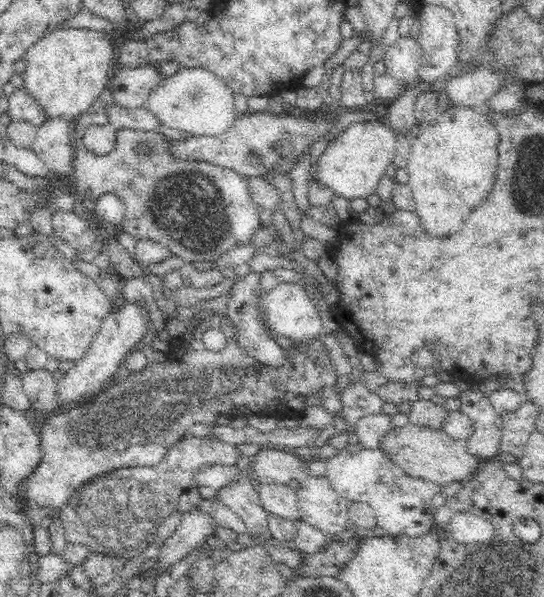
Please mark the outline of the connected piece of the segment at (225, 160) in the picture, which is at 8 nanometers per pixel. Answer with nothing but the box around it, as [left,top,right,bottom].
[168,109,330,178]

